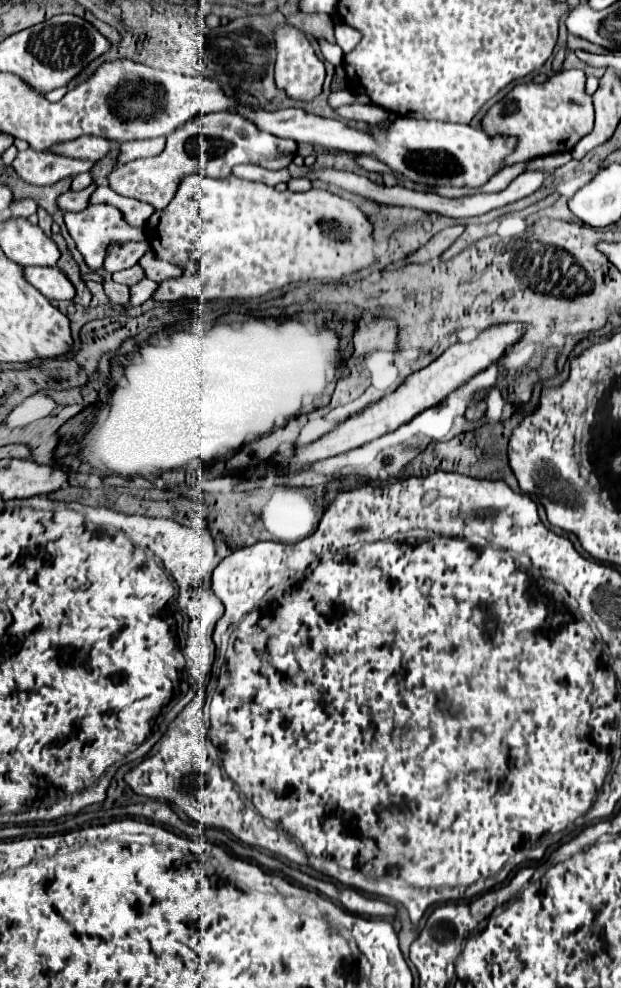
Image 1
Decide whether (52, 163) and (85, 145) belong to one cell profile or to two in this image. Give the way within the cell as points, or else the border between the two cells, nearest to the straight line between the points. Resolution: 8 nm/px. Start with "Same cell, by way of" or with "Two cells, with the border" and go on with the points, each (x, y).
Two cells, with the border (51, 150), (53, 153), (56, 154), (65, 154), (71, 156), (72, 158), (88, 159), (95, 162)

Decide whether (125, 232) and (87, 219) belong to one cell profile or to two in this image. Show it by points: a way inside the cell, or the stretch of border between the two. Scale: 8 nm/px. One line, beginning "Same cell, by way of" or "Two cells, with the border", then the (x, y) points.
Same cell, by way of (101, 233)

